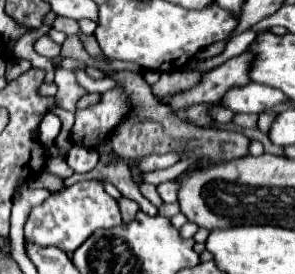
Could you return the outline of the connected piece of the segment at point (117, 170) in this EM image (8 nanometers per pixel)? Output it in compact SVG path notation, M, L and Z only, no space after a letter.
M99 162L95 170L85 174L74 173L69 178L64 179L64 185L69 187L84 180L98 178L107 178L107 180L111 180L111 182L117 186L117 190L121 192L121 196L125 196L125 198L137 202L139 208L141 208L143 212L147 212L149 216L157 216L157 208L155 208L145 196L141 196L139 186L137 186L137 184L133 182L133 178L131 178L131 170L129 170L123 162L115 162L113 166L105 166L105 164Z

